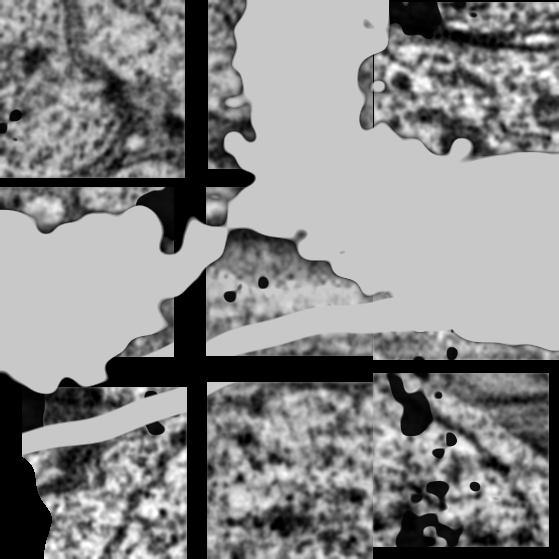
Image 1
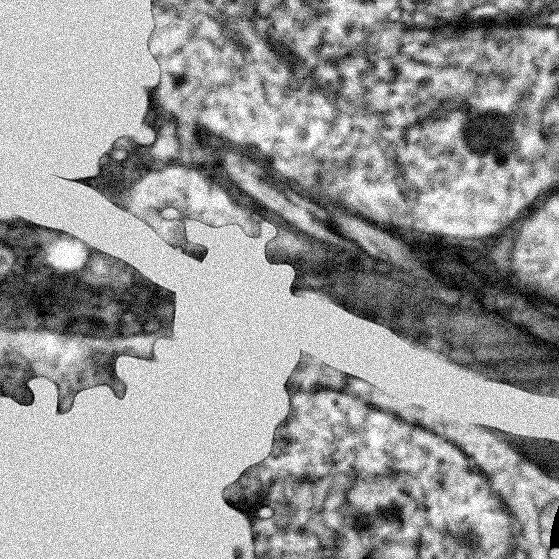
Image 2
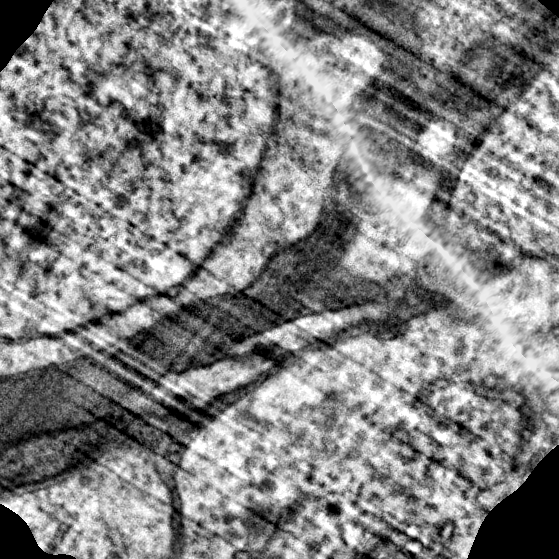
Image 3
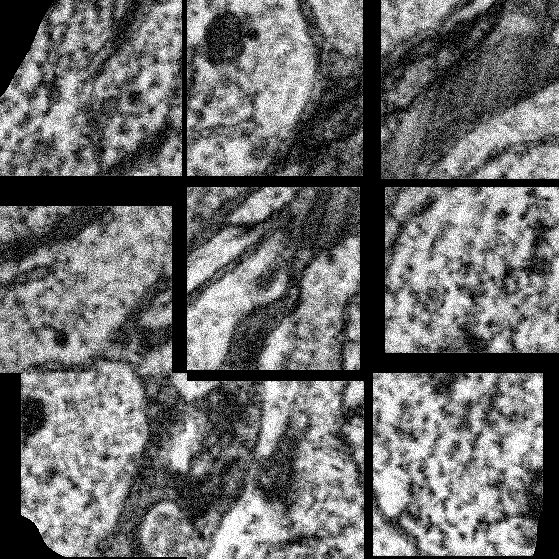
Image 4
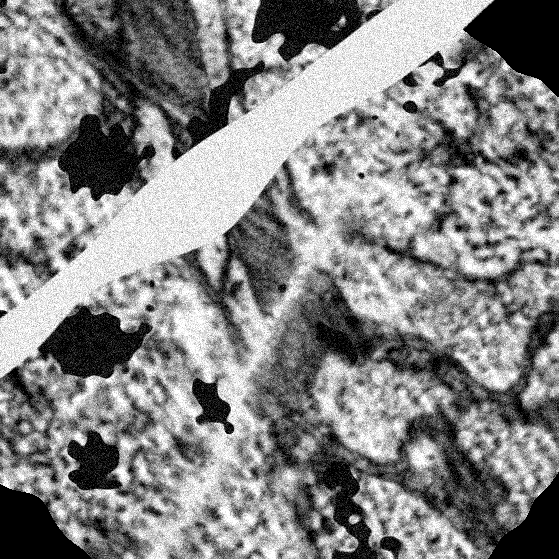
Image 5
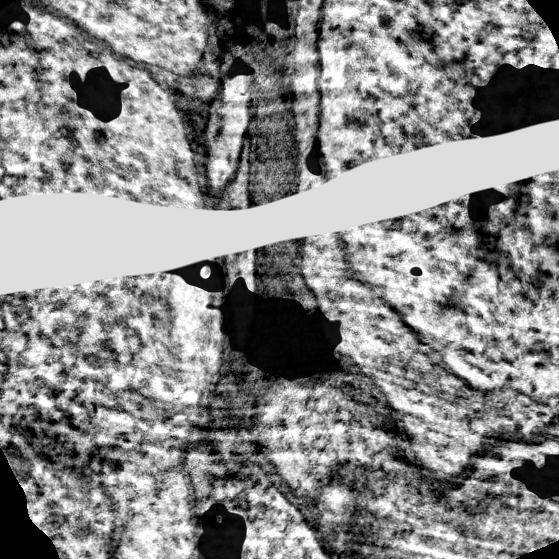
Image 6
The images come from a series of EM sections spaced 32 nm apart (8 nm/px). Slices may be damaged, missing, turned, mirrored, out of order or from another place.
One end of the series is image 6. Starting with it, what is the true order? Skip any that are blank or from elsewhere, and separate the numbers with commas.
6, 5, 3, 1, 2, 4

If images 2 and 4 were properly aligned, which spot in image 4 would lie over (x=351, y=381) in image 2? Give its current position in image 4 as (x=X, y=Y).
(x=394, y=212)

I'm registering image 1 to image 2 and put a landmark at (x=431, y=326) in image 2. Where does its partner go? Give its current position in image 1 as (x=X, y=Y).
(x=438, y=353)

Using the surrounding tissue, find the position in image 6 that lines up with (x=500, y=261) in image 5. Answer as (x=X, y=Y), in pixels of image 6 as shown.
(x=486, y=375)

